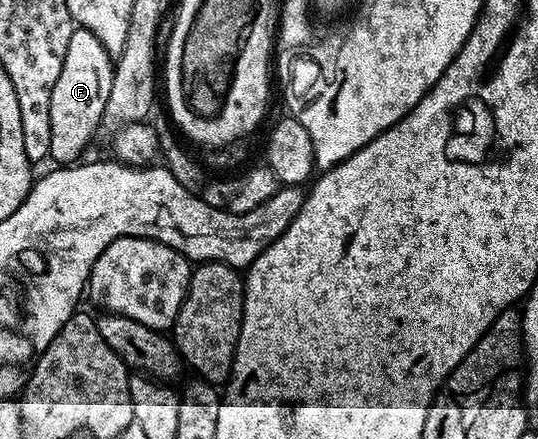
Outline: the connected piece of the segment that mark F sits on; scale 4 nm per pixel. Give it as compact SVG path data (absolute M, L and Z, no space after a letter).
M76 27L75 33L69 38L69 50L65 50L65 62L61 66L61 75L57 78L57 86L53 86L53 98L49 98L50 159L59 166L70 166L80 159L79 156L91 144L95 131L100 131L105 114L105 102L111 97L113 82L113 58L101 46L97 34Z

